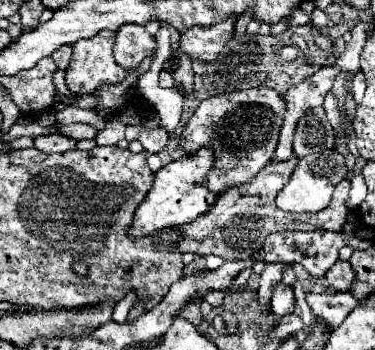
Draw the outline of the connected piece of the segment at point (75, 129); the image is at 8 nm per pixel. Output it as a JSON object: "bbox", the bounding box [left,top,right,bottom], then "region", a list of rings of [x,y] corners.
{"bbox":[59,124,99,140],"region":[[[69,124],[69,126],[59,126],[59,132],[73,138],[73,140],[85,140],[85,138],[95,138],[99,130],[91,124]]]}

